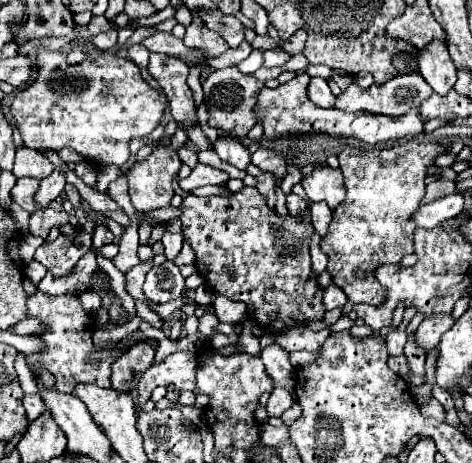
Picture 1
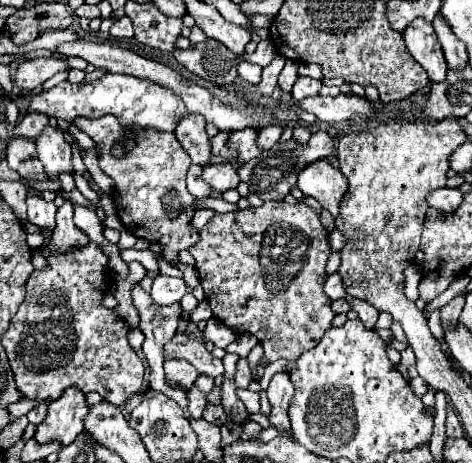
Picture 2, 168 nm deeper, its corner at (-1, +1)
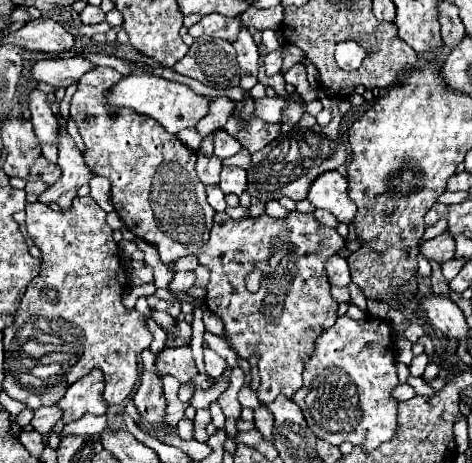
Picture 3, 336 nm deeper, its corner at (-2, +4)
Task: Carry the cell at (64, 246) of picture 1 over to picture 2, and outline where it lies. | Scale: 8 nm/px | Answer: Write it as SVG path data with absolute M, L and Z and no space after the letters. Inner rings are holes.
M65 202L63 206L57 208L57 226L55 226L55 234L53 234L53 242L49 248L53 248L53 252L65 252L75 244L83 244L85 240L89 240L75 224L73 224L73 204Z

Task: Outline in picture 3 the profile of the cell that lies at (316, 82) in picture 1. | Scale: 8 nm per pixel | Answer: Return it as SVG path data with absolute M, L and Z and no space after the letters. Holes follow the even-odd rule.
M296 63L292 69L288 69L284 73L284 81L292 83L296 87L296 91L300 91L300 95L304 95L304 99L314 99L316 97L316 89L310 87L308 79L306 79L306 69L302 63Z

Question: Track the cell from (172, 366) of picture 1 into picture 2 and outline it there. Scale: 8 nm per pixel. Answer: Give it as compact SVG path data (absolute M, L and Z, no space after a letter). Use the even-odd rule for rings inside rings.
M165 360L165 376L169 382L179 384L183 388L191 388L197 380L199 372L187 360Z

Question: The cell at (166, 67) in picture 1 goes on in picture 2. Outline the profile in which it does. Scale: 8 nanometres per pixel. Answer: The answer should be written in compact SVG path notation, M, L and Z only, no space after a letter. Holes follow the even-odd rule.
M187 114L187 118L181 118L177 130L177 140L185 148L185 152L191 156L193 164L205 168L211 164L211 144L209 136L205 132L205 118L199 114Z

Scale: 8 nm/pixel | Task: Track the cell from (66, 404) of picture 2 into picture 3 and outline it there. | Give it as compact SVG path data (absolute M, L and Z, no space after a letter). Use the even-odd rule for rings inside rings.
M90 371L88 375L72 383L66 395L56 403L58 409L62 411L62 421L72 423L84 417L86 413L104 415L108 405L104 403L102 391L104 391L104 377L100 375L100 371Z

